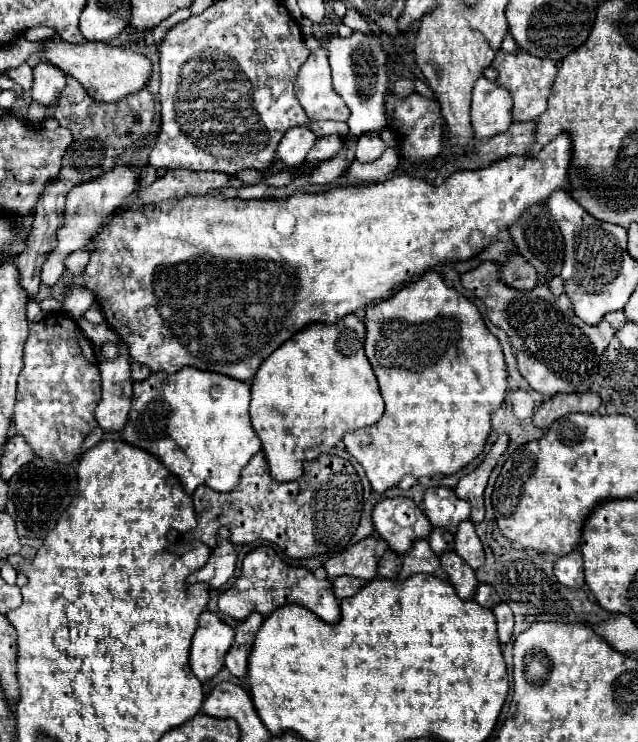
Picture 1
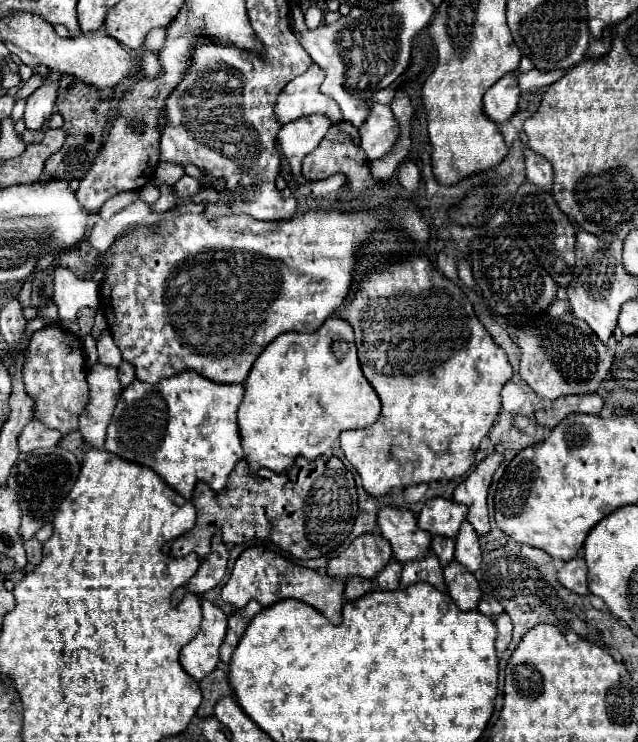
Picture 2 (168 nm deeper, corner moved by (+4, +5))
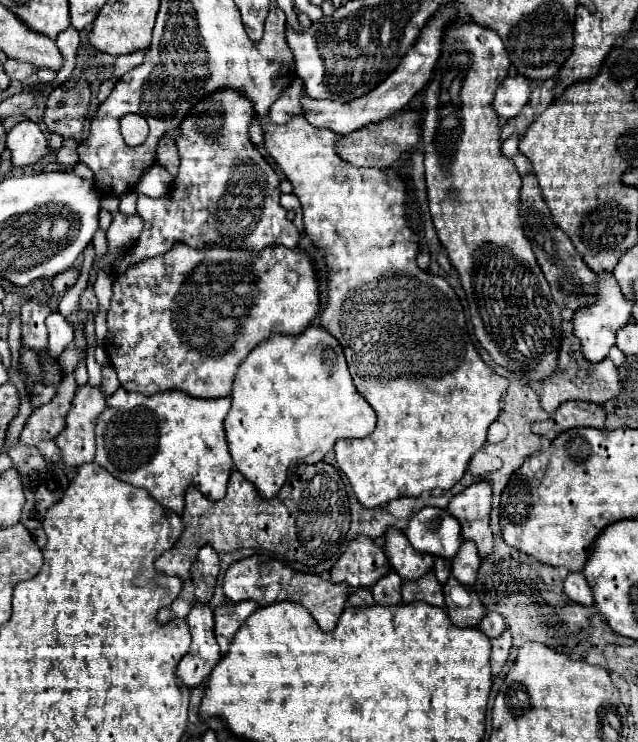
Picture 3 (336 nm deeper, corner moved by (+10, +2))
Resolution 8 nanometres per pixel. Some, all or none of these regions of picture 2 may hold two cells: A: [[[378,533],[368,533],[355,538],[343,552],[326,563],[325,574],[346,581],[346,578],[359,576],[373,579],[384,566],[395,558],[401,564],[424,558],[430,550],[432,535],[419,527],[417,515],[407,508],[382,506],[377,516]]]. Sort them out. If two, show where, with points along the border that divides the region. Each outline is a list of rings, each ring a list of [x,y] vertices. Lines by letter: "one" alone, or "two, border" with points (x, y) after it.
A: two, border (377, 533), (387, 540), (392, 557)

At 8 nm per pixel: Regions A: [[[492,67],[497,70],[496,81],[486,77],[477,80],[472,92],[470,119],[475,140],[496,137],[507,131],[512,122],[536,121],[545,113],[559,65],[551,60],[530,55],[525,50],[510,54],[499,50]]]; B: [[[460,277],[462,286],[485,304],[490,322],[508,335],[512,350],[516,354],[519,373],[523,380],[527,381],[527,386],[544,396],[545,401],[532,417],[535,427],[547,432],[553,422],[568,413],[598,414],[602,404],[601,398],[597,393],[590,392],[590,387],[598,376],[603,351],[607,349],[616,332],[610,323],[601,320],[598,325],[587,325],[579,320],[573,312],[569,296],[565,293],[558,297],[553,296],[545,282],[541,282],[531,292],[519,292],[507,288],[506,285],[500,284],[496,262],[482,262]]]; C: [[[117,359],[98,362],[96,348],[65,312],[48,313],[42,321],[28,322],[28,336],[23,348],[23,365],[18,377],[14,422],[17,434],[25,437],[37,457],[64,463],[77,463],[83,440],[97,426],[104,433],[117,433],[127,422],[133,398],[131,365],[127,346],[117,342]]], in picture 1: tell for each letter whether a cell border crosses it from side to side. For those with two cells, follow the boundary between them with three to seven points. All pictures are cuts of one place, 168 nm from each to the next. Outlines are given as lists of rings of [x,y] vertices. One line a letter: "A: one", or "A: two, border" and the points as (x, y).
A: two, border (496, 81), (501, 83), (511, 95), (512, 121)
B: two, border (589, 392), (558, 393), (545, 400)
C: two, border (99, 363), (101, 395), (93, 413), (98, 425)

